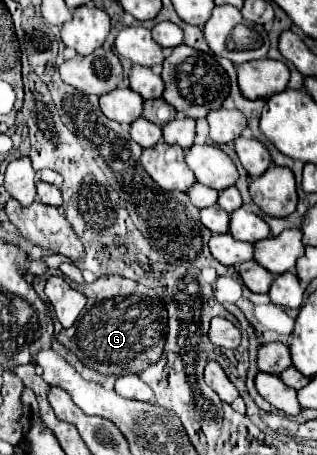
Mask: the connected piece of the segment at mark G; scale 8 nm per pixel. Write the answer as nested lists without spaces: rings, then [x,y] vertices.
[[[100,277],[90,285],[78,285],[88,303],[84,313],[70,329],[56,333],[56,339],[68,347],[88,367],[106,377],[140,373],[162,357],[168,315],[158,293],[124,277]]]

